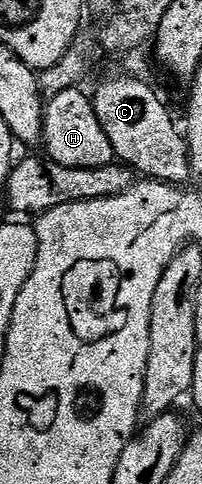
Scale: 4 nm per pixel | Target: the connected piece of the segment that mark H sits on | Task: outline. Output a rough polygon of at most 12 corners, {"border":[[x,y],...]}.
{"border":[[68,87],[46,102],[43,147],[75,169],[115,159],[92,98]]}

